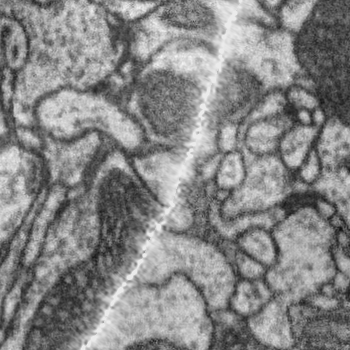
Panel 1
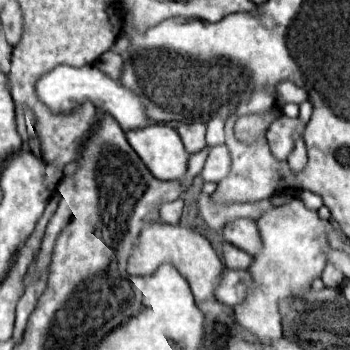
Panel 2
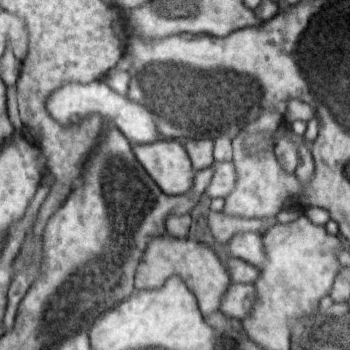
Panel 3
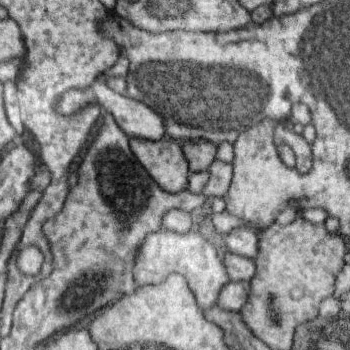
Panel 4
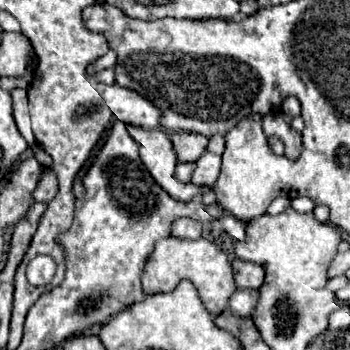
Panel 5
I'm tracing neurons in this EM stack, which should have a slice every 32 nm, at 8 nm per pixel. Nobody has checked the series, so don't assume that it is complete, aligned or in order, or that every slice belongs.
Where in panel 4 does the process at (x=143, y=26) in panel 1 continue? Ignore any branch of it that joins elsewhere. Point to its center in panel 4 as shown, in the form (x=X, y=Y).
(x=199, y=6)

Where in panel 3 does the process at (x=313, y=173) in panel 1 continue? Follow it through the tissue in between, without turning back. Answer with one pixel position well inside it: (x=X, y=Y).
(x=305, y=172)

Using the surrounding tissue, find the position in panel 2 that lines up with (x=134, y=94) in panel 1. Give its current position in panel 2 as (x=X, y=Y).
(x=131, y=70)

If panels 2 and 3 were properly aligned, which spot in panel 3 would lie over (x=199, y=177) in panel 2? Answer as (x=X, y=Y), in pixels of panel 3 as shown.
(x=207, y=193)

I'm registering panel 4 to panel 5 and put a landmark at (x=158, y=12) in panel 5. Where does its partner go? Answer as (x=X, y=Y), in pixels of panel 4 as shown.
(x=169, y=22)

